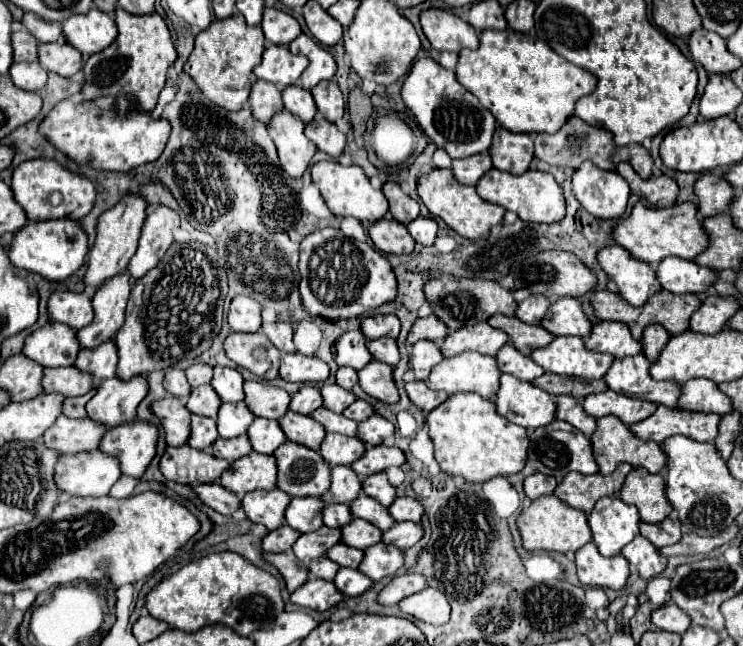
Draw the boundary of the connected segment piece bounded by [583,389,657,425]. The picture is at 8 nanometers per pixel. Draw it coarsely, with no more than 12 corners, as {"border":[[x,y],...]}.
{"border":[[611,389],[585,397],[593,417],[615,415],[627,425],[657,409],[645,399]]}

